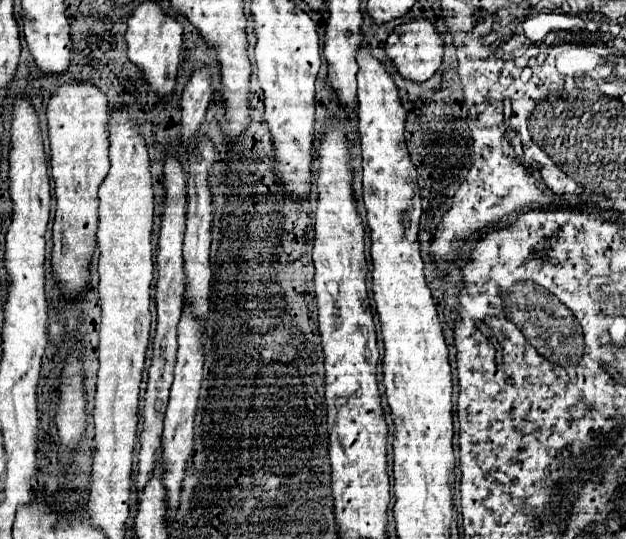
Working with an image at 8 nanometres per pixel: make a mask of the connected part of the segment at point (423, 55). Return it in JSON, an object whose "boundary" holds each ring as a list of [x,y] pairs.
{"boundary":[[[427,17],[409,19],[407,23],[397,25],[385,43],[387,57],[397,65],[397,71],[405,79],[411,79],[417,83],[427,81],[439,69],[441,59],[443,59],[443,49],[445,49],[443,37]]]}

